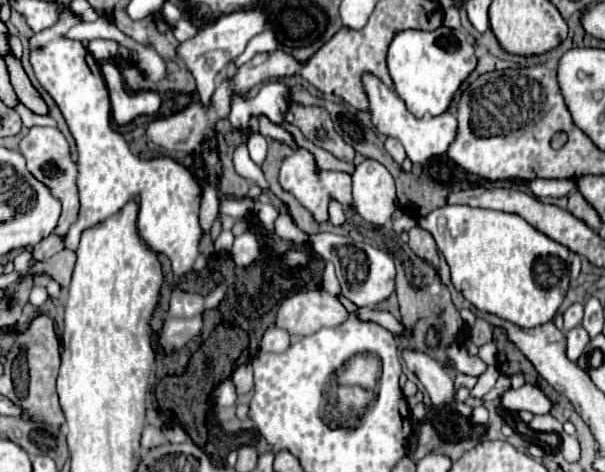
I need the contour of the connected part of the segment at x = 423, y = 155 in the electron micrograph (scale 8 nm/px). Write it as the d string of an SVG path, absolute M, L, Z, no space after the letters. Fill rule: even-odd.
M364 74L362 82L364 82L366 94L370 98L370 116L372 116L376 130L384 136L398 138L404 144L406 154L414 164L426 164L432 156L442 156L448 152L450 144L456 140L456 134L458 134L458 120L454 114L446 112L438 118L416 118L414 114L408 112L406 104L396 94L396 90L386 88L380 82L380 78L374 78L372 74Z

